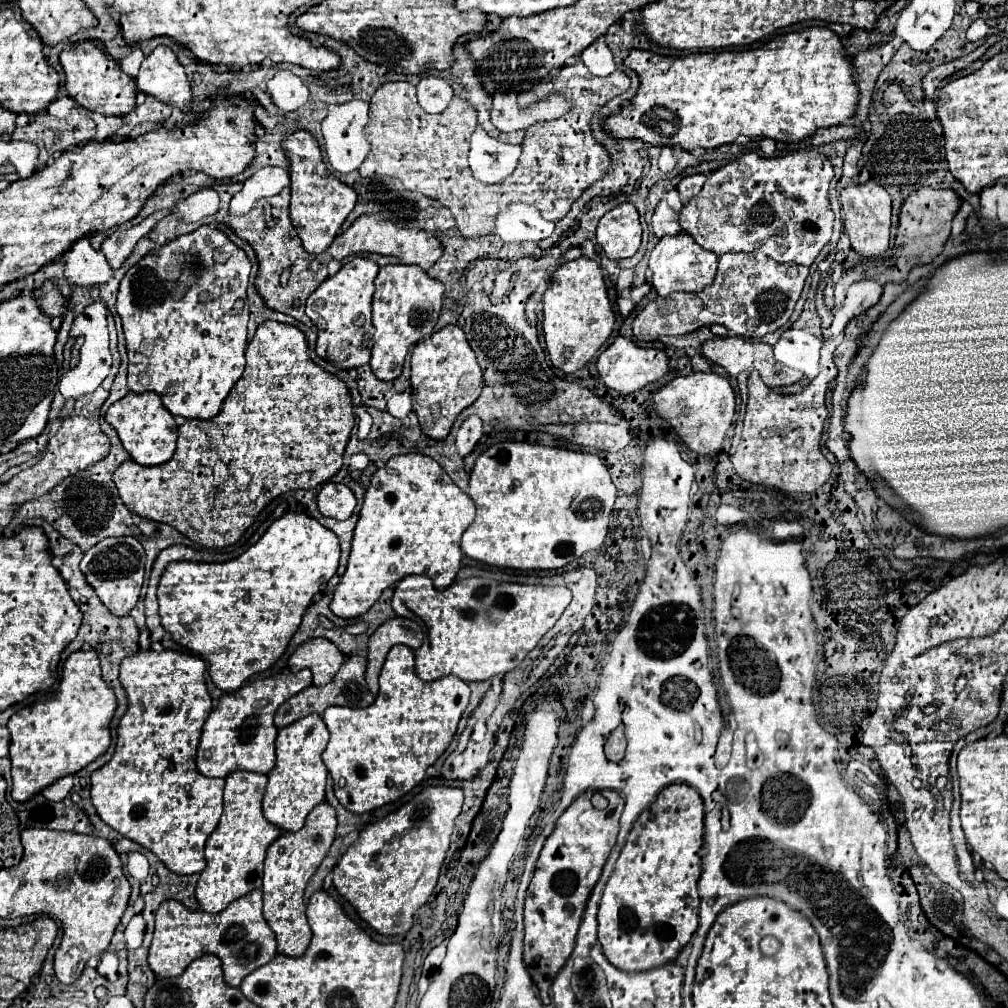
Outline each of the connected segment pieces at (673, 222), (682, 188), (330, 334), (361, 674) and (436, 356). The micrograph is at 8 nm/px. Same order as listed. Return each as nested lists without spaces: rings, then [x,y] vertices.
[[[659,202],[657,204],[657,208],[653,212],[653,218],[651,218],[651,226],[653,226],[653,234],[657,238],[673,236],[673,234],[679,234],[681,232],[677,212],[673,212],[665,202]]]
[[[691,174],[691,176],[685,176],[679,184],[677,184],[677,190],[679,190],[679,196],[681,196],[681,202],[687,204],[687,200],[691,200],[705,184],[705,174]]]
[[[357,256],[347,262],[335,276],[319,284],[319,288],[309,296],[305,312],[311,322],[317,326],[317,354],[337,364],[339,368],[357,368],[367,364],[375,340],[375,328],[371,324],[371,298],[373,298],[373,280],[379,272],[379,266],[371,258]]]
[[[349,656],[343,666],[339,668],[337,676],[333,678],[333,682],[317,688],[317,686],[309,686],[305,690],[301,690],[299,694],[295,694],[293,698],[289,698],[285,704],[279,706],[277,714],[275,714],[275,726],[277,728],[283,728],[287,724],[291,724],[293,720],[299,720],[307,714],[321,714],[325,708],[329,706],[351,706],[351,708],[367,708],[375,696],[369,692],[367,684],[365,684],[365,666],[367,666],[367,660],[363,656]]]
[[[445,326],[413,348],[411,388],[413,412],[419,418],[423,434],[435,440],[443,440],[449,434],[459,412],[473,404],[483,388],[483,376],[475,360],[475,352],[467,344],[467,338],[459,326]]]

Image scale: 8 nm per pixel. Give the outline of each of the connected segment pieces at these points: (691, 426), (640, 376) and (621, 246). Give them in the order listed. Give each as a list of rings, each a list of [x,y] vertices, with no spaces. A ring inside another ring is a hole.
[[[693,372],[689,376],[679,376],[665,384],[655,394],[653,406],[655,412],[675,428],[675,432],[691,450],[695,450],[697,454],[711,454],[723,444],[727,430],[733,422],[735,392],[729,380],[719,374]]]
[[[617,336],[615,342],[601,352],[601,356],[597,360],[597,370],[599,370],[599,376],[607,388],[613,388],[621,394],[631,394],[631,392],[641,390],[649,382],[659,380],[669,370],[669,366],[667,366],[667,356],[663,350],[641,348],[633,340]]]
[[[625,202],[609,210],[597,224],[597,244],[607,258],[621,260],[637,252],[641,244],[639,212],[633,204]]]

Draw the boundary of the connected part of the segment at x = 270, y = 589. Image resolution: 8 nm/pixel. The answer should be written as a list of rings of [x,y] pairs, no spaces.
[[[285,514],[283,518],[275,520],[267,532],[261,536],[261,540],[251,546],[247,552],[243,552],[239,558],[235,560],[229,560],[229,562],[213,562],[213,564],[207,564],[207,562],[171,562],[163,576],[161,576],[161,582],[159,582],[159,588],[157,588],[157,598],[159,598],[159,616],[161,616],[161,624],[163,628],[173,636],[173,640],[185,648],[189,648],[191,652],[199,654],[205,658],[205,662],[209,662],[209,674],[211,674],[211,680],[217,688],[225,690],[225,692],[233,692],[237,688],[243,686],[243,682],[247,678],[251,678],[253,674],[257,672],[263,672],[267,670],[287,648],[291,636],[297,632],[299,624],[301,624],[301,618],[307,610],[307,606],[311,604],[311,598],[321,592],[327,584],[327,580],[337,572],[337,566],[339,566],[339,538],[329,530],[325,528],[323,524],[319,524],[315,518],[307,516],[307,514]]]

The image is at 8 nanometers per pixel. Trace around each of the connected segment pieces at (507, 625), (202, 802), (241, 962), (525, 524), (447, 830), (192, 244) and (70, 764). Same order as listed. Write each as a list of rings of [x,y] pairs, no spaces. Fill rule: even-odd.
[[[407,576],[403,580],[397,582],[395,586],[395,592],[393,592],[393,610],[397,616],[403,616],[403,618],[421,618],[427,626],[427,636],[425,636],[425,644],[415,650],[415,670],[419,674],[421,680],[437,680],[437,678],[443,678],[447,674],[455,674],[457,678],[465,680],[465,682],[473,682],[473,680],[489,680],[491,676],[495,674],[507,674],[509,670],[513,670],[515,666],[521,664],[521,660],[537,646],[537,642],[541,640],[541,636],[553,628],[553,624],[559,620],[559,616],[563,614],[563,610],[569,606],[571,602],[571,590],[565,588],[565,586],[527,586],[527,584],[513,584],[513,582],[497,582],[493,584],[491,578],[465,578],[465,580],[455,580],[447,590],[437,590],[431,580],[427,576]]]
[[[145,650],[121,662],[119,680],[127,692],[129,706],[117,726],[117,746],[113,758],[91,774],[91,802],[105,824],[151,850],[163,864],[167,864],[167,868],[171,868],[171,872],[203,872],[203,846],[221,818],[225,788],[225,778],[205,778],[195,768],[201,728],[213,710],[211,696],[205,686],[205,662],[195,654],[177,650]]]
[[[253,890],[233,900],[219,914],[207,914],[201,910],[193,912],[175,900],[163,902],[155,914],[155,934],[149,948],[151,970],[159,978],[179,976],[199,956],[215,954],[223,962],[225,982],[239,986],[247,974],[267,964],[277,954],[275,934],[261,914],[261,904],[261,890]]]
[[[499,442],[475,460],[469,496],[477,506],[477,518],[461,538],[463,554],[501,568],[555,570],[589,550],[601,548],[609,532],[609,514],[613,510],[617,490],[607,466],[595,454],[527,442]]]
[[[427,786],[413,800],[403,804],[399,810],[387,814],[385,818],[367,824],[359,838],[343,852],[341,860],[333,868],[333,886],[337,892],[359,912],[359,916],[375,928],[379,934],[405,934],[413,926],[413,914],[431,896],[441,864],[449,850],[449,840],[453,834],[453,822],[463,806],[463,790],[451,786]]]
[[[207,224],[199,226],[195,232],[177,236],[175,240],[169,240],[167,244],[155,248],[153,252],[149,252],[147,256],[143,256],[131,270],[127,270],[127,274],[121,280],[119,286],[119,294],[117,294],[117,314],[123,322],[123,332],[125,332],[125,340],[127,340],[127,352],[129,352],[129,390],[131,392],[157,392],[165,404],[165,408],[173,414],[173,416],[183,416],[183,418],[213,418],[215,414],[219,414],[225,396],[229,394],[229,390],[233,388],[233,384],[241,378],[243,368],[245,368],[245,342],[247,342],[247,320],[249,320],[249,300],[247,300],[247,280],[249,280],[249,272],[251,272],[251,262],[247,258],[247,254],[235,246],[221,230],[211,228]]]
[[[95,650],[73,652],[63,664],[59,690],[45,702],[25,706],[7,722],[11,732],[11,796],[25,802],[55,780],[75,774],[107,752],[111,744],[109,722],[115,712],[115,694],[103,682]]]

